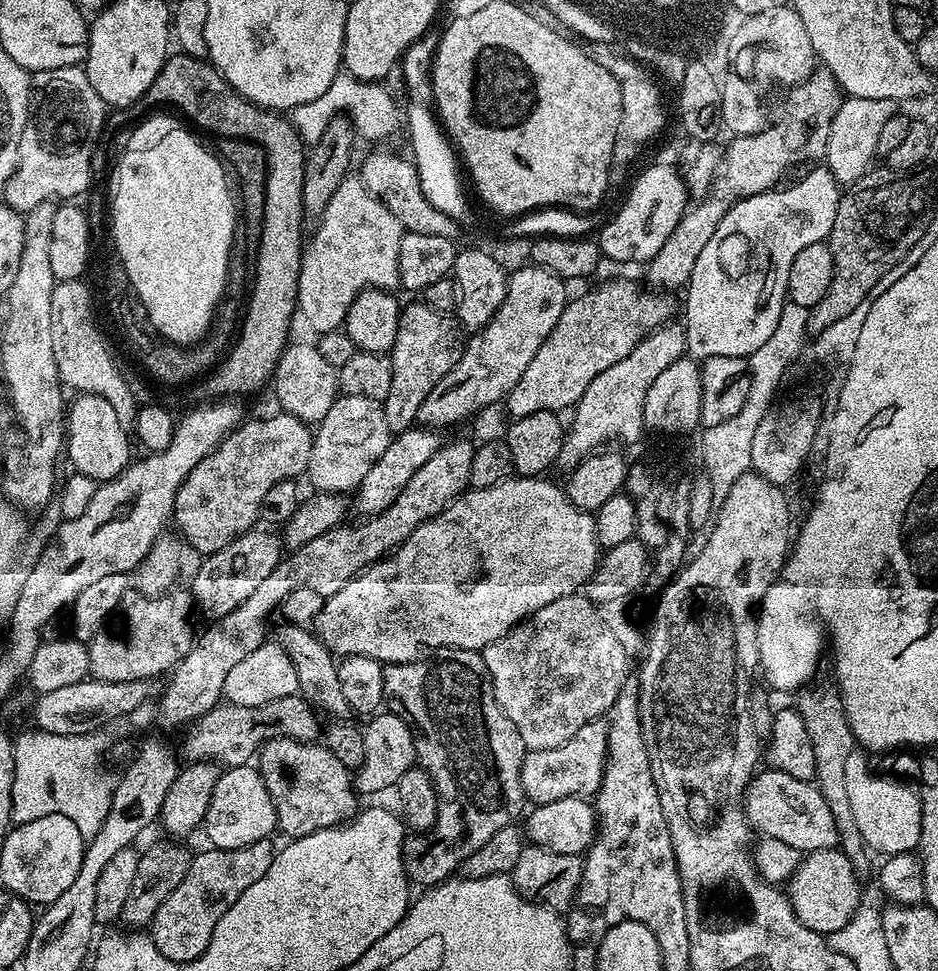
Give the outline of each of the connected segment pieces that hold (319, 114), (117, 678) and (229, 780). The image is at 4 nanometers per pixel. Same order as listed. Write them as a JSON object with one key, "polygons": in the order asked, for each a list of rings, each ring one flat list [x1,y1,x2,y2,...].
{"polygons":[[[339,72,331,83,330,89,326,90,319,98,314,98,313,102,300,103,297,107,289,111,288,118,299,134,300,139,306,146,316,144,328,122,339,114,346,113,355,130,355,135,359,139,382,140,392,135,402,122,402,114,398,112,398,106,391,94,383,85,373,81,363,81,354,78,352,75]],[[180,586,161,592,158,596,133,595,125,599,122,604,124,617,120,620,120,629,113,636,101,634,94,637,88,644,88,667,91,679,102,682,134,682,135,680,152,680,156,676,163,677,171,673,172,669,180,663,194,643,194,631,192,632,192,612,194,616,194,601,191,591,180,589]],[[255,767,224,768,214,786,210,806,202,832,208,835,208,844,222,850,238,850,259,840,269,839,277,831,276,807,270,798,270,790]]]}

